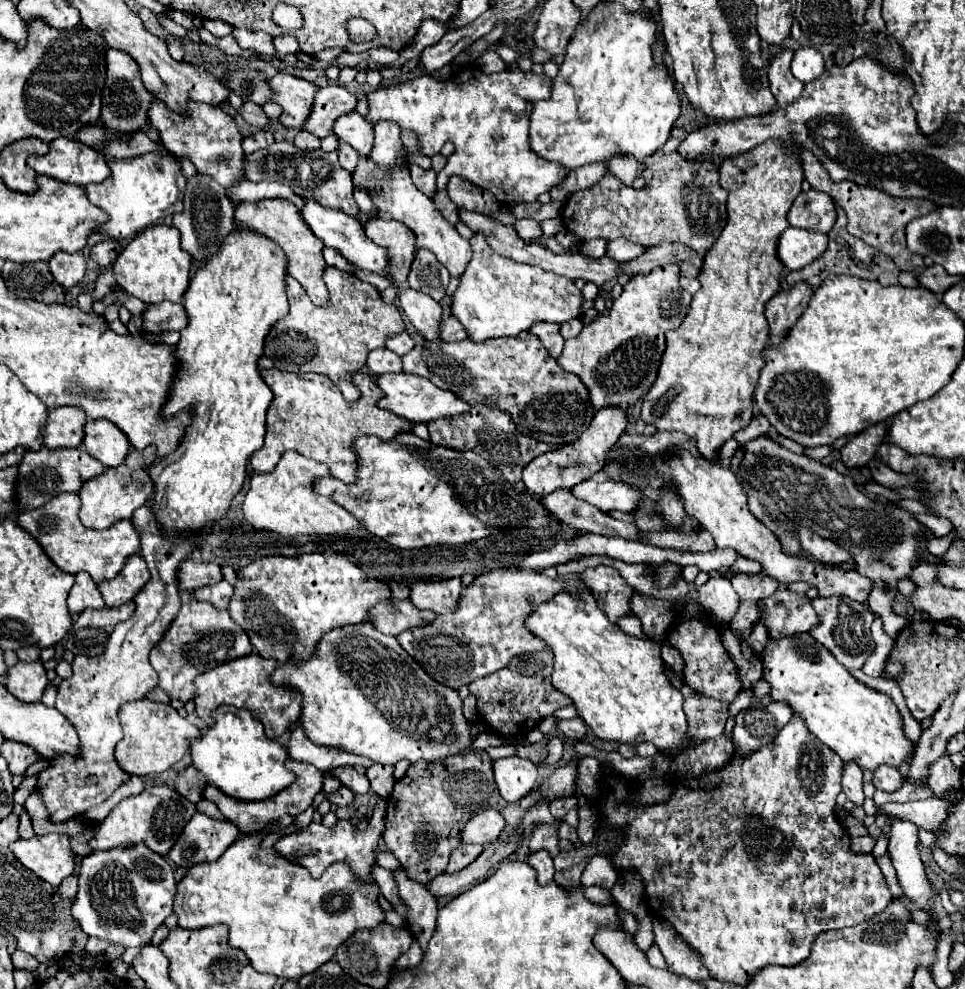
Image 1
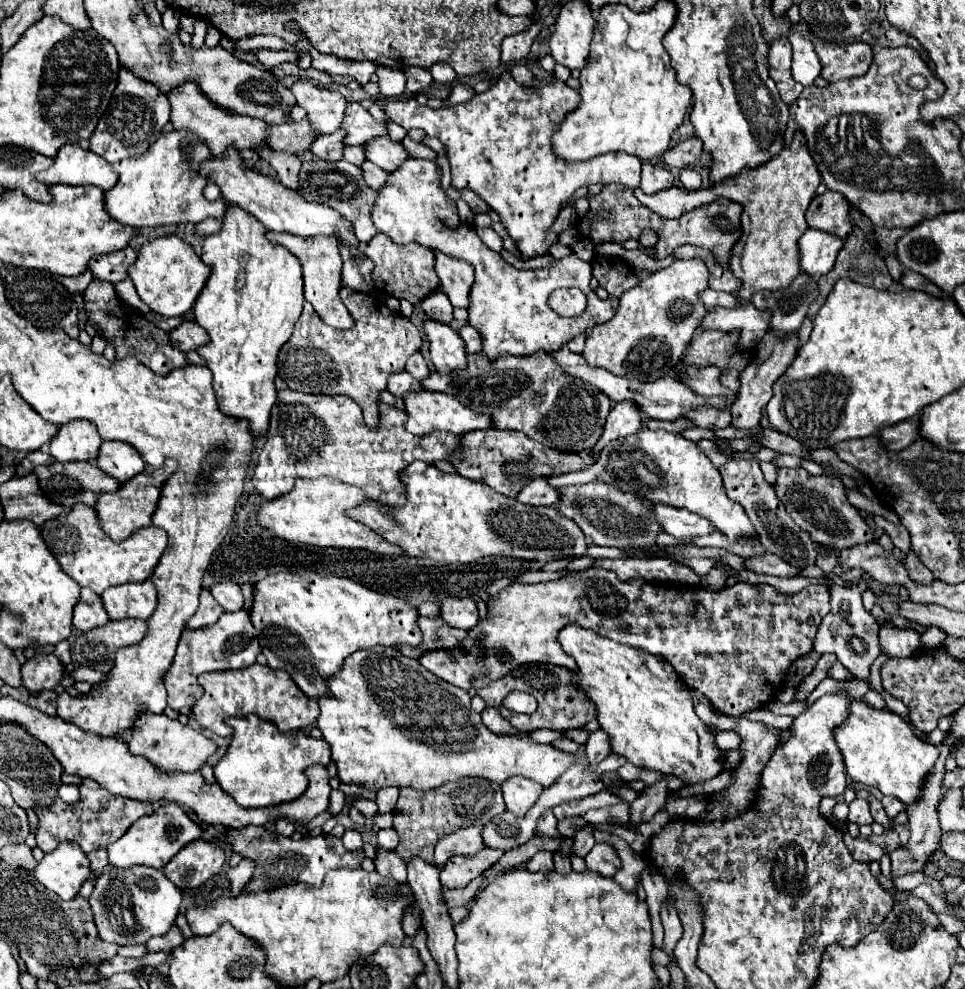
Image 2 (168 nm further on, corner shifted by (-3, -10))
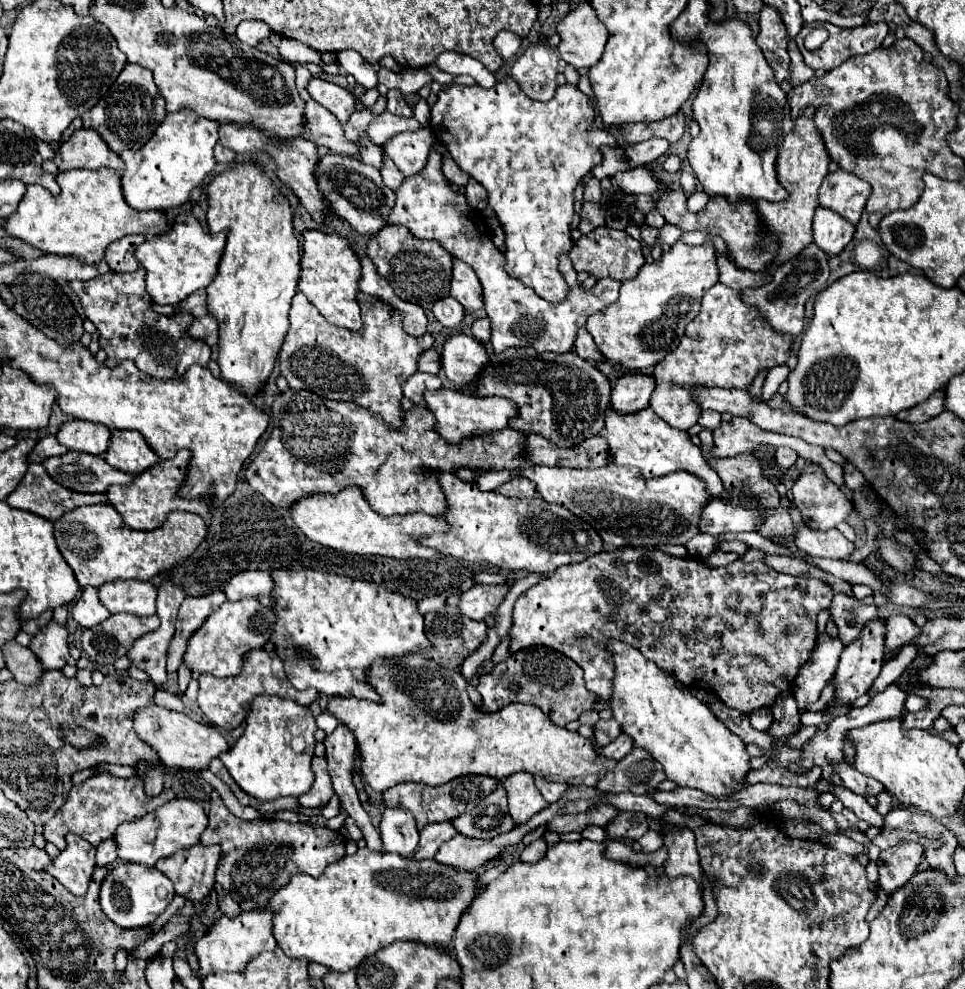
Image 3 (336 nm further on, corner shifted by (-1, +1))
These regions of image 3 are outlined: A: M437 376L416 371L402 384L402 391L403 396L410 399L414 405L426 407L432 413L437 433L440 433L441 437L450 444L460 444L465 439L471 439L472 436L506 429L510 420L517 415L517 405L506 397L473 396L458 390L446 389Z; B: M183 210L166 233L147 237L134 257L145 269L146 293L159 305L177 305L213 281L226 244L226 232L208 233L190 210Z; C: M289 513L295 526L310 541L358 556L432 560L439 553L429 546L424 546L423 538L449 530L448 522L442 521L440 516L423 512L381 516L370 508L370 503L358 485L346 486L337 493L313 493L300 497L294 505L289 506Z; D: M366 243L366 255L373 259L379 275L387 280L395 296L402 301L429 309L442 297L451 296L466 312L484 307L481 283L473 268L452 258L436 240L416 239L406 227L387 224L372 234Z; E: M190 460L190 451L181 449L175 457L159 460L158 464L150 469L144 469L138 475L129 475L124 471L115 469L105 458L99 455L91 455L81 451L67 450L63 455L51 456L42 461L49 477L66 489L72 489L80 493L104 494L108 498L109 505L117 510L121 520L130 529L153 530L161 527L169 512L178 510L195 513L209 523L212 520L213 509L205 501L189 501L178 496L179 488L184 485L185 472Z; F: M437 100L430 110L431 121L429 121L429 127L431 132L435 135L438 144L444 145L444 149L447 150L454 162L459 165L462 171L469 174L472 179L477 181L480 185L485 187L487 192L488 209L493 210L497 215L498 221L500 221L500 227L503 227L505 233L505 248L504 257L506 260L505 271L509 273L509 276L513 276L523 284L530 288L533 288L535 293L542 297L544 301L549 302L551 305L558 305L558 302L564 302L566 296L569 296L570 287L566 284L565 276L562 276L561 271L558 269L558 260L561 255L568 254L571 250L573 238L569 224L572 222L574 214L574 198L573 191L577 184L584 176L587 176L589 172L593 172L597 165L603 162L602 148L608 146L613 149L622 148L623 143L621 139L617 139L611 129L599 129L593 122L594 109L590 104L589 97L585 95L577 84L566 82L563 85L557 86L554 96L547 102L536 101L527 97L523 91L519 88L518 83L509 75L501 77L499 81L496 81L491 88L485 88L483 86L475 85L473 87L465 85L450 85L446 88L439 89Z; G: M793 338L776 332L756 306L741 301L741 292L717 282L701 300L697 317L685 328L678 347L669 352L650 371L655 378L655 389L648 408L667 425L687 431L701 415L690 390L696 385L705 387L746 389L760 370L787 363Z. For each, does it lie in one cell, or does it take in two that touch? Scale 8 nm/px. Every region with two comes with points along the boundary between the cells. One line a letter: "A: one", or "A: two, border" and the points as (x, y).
A: two, border (441, 386), (434, 389), (427, 388), (422, 393), (422, 399), (426, 406)
B: one
C: one
D: two, border (452, 258), (450, 277), (449, 295)
E: two, border (134, 476), (128, 484), (110, 485), (104, 494)
F: one
G: one

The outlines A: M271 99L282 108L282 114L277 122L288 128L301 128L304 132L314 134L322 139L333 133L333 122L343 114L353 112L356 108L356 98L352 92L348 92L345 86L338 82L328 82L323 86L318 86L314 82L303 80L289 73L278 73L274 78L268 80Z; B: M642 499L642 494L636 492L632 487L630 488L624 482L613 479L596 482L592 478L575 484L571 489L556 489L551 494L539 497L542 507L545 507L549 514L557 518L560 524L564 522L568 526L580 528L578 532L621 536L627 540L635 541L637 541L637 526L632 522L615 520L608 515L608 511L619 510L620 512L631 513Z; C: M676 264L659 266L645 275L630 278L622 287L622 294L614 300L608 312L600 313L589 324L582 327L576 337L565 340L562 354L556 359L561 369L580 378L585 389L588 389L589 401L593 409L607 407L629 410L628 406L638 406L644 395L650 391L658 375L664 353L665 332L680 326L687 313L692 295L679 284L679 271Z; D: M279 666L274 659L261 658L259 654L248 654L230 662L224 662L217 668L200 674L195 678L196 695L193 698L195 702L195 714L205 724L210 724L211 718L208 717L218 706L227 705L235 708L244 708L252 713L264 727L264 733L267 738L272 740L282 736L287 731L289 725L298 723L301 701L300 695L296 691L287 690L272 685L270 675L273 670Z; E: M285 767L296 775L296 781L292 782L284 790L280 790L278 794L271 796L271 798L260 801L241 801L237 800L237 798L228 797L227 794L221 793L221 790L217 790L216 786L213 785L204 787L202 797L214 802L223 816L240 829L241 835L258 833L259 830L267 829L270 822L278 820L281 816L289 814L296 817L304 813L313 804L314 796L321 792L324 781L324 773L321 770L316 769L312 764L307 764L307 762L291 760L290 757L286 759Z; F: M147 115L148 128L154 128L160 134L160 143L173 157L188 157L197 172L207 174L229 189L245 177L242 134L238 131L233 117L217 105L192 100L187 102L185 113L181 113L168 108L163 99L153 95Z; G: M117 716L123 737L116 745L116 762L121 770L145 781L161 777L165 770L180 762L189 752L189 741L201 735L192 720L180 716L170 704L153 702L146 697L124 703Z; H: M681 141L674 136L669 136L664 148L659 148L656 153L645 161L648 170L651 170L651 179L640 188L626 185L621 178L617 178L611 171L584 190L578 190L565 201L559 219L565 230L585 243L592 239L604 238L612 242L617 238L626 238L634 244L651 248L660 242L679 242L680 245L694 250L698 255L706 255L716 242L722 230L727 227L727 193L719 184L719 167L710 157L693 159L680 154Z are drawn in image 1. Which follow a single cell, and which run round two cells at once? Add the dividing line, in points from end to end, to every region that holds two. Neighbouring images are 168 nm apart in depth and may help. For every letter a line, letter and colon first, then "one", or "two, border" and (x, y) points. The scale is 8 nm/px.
A: two, border (320, 86), (313, 95), (311, 108), (301, 127)
B: two, border (569, 489), (580, 500), (591, 503), (607, 513)
C: one
D: one
E: one
F: one
G: one
H: one

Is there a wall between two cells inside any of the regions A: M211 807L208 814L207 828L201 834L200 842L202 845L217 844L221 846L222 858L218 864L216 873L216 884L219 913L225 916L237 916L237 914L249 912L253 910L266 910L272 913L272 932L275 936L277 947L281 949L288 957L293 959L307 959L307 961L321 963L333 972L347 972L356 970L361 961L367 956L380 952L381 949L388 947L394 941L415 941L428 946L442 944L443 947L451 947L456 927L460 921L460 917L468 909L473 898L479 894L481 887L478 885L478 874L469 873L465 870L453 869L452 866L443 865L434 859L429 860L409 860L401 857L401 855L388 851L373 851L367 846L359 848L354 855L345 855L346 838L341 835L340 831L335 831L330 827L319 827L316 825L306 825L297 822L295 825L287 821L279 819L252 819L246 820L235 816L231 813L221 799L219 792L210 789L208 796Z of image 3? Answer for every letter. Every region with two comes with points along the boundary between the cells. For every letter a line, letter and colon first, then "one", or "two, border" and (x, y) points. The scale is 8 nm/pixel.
A: two, border (346, 855), (332, 862), (318, 876), (295, 873), (277, 888), (259, 908)

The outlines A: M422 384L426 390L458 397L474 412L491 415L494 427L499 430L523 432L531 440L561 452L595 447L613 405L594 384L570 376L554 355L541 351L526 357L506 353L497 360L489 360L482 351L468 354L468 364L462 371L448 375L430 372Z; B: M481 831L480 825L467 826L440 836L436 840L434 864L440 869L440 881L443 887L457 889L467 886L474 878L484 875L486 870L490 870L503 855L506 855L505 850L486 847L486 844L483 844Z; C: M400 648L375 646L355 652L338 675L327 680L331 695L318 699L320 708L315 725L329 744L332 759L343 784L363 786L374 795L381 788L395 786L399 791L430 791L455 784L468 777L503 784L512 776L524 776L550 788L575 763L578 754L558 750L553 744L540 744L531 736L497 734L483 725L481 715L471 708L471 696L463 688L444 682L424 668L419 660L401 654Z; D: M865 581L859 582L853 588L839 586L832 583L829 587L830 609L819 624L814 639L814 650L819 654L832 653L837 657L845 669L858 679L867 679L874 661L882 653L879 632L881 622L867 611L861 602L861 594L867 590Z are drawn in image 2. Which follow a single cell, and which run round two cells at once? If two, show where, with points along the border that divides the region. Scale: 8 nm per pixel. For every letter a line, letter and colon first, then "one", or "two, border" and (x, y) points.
A: one
B: two, border (485, 847), (473, 854), (453, 855), (439, 868)
C: one
D: one

